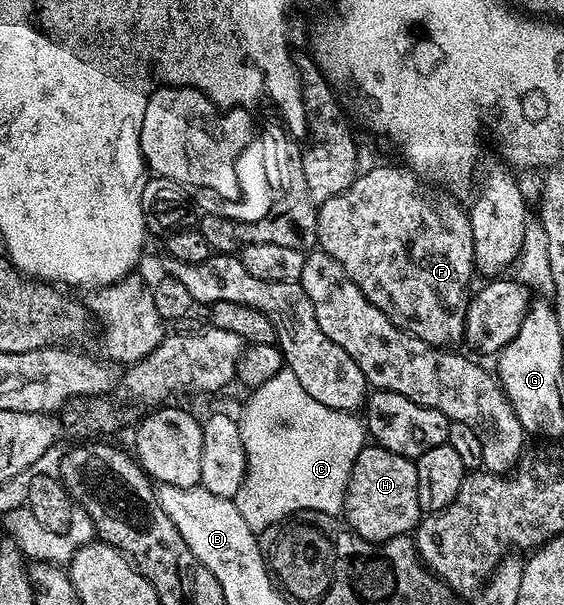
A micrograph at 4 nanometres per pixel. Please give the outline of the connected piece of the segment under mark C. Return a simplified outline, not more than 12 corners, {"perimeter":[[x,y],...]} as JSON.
{"perimeter":[[286,367],[238,418],[233,498],[262,531],[342,514],[365,444],[354,412]]}

